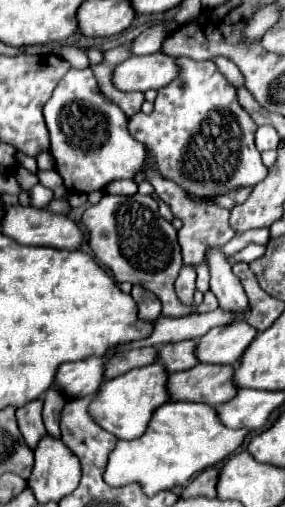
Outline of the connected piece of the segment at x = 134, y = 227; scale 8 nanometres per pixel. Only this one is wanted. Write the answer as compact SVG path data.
M104 194L96 206L90 206L82 216L88 230L88 244L100 264L110 268L116 282L142 284L162 302L162 316L188 316L196 306L184 306L174 294L174 280L182 268L182 252L176 240L174 226L158 214L158 204L152 196L112 196Z

